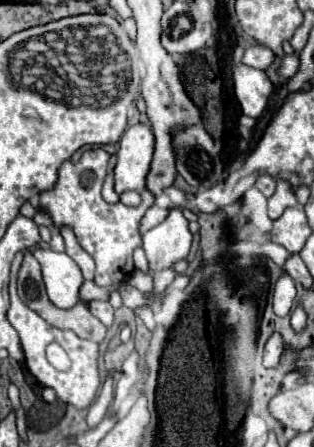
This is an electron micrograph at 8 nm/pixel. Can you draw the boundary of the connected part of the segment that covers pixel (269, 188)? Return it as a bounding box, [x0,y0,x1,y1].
[255,176,275,196]

